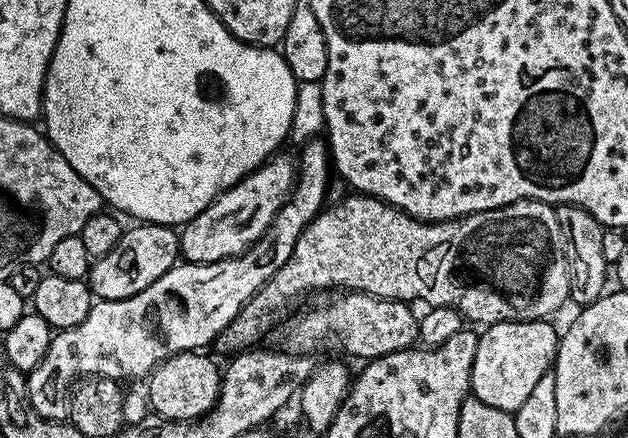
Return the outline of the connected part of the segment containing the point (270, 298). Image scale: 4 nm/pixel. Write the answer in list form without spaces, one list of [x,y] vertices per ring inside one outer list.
[[[350,195],[345,197],[344,200],[337,201],[332,208],[331,205],[324,207],[323,211],[313,218],[313,222],[309,222],[309,226],[305,226],[301,238],[297,238],[297,242],[293,246],[293,254],[289,258],[289,262],[285,262],[285,266],[281,266],[281,270],[277,270],[277,274],[273,274],[273,278],[269,278],[269,282],[265,282],[265,286],[261,286],[261,290],[257,290],[257,294],[253,294],[253,298],[249,298],[249,302],[245,302],[245,306],[239,311],[237,318],[233,318],[233,322],[229,322],[227,329],[216,338],[213,345],[214,351],[238,354],[256,347],[262,341],[259,339],[266,332],[273,331],[275,327],[276,331],[292,315],[293,309],[296,307],[294,304],[302,296],[307,296],[310,292],[323,292],[326,288],[335,288],[331,290],[346,290],[349,292],[364,292],[370,296],[389,298],[390,300],[405,300],[408,302],[424,300],[424,305],[433,308],[455,308],[462,314],[464,321],[471,322],[471,320],[476,320],[479,326],[500,324],[510,320],[546,320],[554,317],[554,312],[563,303],[565,305],[568,303],[571,295],[571,266],[567,262],[567,241],[559,225],[559,220],[555,216],[555,208],[550,204],[542,204],[539,200],[521,199],[493,210],[474,212],[468,216],[459,216],[455,220],[428,222],[413,218],[408,212],[402,212],[400,208],[394,208],[391,204],[385,203],[384,200],[378,200],[376,196]]]

